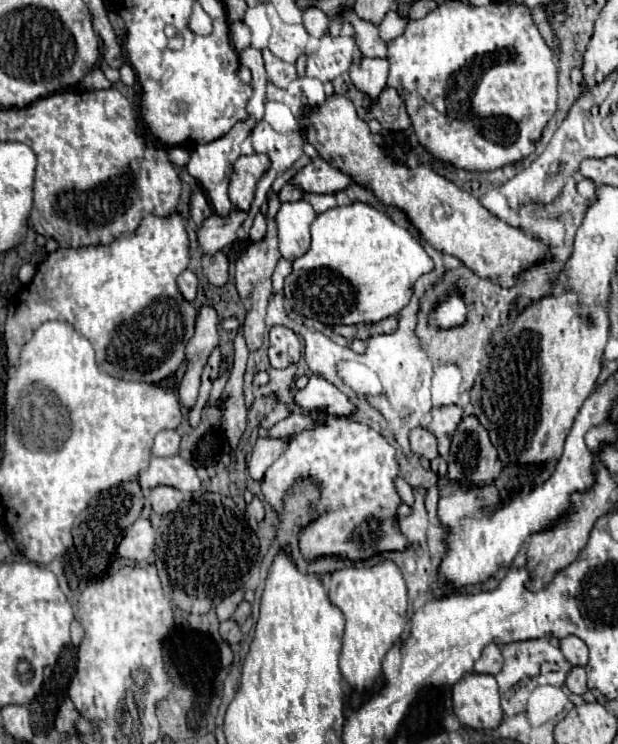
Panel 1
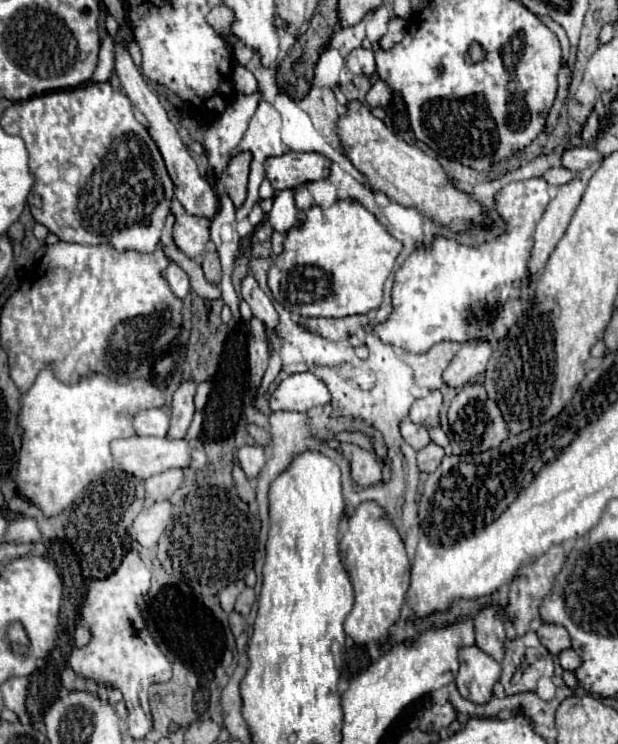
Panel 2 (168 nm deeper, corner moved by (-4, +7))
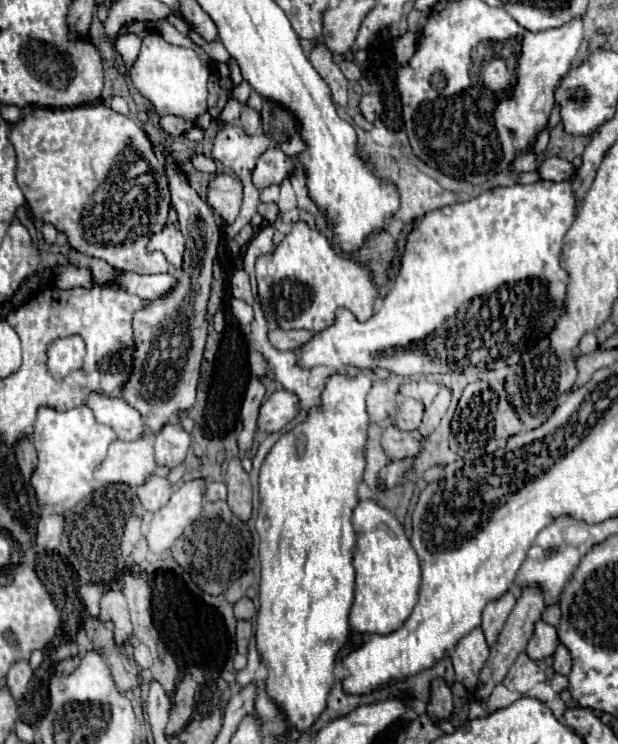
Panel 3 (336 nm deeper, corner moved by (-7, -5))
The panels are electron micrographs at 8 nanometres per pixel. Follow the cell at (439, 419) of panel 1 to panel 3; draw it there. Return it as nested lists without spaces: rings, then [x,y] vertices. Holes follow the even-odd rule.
[[[406,400],[400,408],[400,412],[396,414],[396,420],[394,424],[400,428],[400,430],[418,430],[420,422],[422,422],[422,416],[424,416],[424,404],[418,402],[418,400]]]

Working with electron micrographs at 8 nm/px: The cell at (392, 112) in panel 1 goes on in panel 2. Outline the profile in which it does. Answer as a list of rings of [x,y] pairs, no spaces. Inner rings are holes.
[[[375,80],[371,90],[365,94],[365,102],[371,108],[375,108],[375,106],[385,108],[391,102],[391,88],[389,88],[389,84],[383,82],[383,80]]]

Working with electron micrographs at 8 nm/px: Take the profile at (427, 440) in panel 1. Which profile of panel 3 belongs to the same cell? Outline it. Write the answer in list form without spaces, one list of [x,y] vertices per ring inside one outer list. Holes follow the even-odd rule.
[[[388,426],[384,430],[382,436],[382,446],[384,452],[394,458],[394,460],[402,460],[402,458],[418,458],[422,452],[422,442],[414,440],[408,432],[398,430],[396,426]]]

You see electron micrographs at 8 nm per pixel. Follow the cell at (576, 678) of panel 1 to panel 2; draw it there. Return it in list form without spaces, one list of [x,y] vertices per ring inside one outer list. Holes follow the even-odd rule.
[[[567,648],[559,654],[559,664],[565,668],[565,670],[575,670],[579,664],[581,664],[581,658],[573,652],[573,648]]]

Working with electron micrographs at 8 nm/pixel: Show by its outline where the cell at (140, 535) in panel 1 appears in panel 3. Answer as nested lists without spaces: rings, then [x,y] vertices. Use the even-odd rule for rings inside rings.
[[[192,480],[174,490],[170,502],[154,512],[154,518],[148,526],[146,540],[152,552],[160,554],[168,550],[176,538],[182,536],[184,528],[200,516],[204,498],[204,482]]]

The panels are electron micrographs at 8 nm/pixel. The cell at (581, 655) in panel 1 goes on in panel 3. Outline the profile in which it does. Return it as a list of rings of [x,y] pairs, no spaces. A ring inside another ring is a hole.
[[[540,620],[540,622],[536,624],[536,628],[534,628],[532,640],[528,642],[526,654],[528,654],[532,660],[544,660],[544,658],[554,656],[556,648],[558,648],[556,628],[550,626],[550,624],[544,624],[544,622]]]

